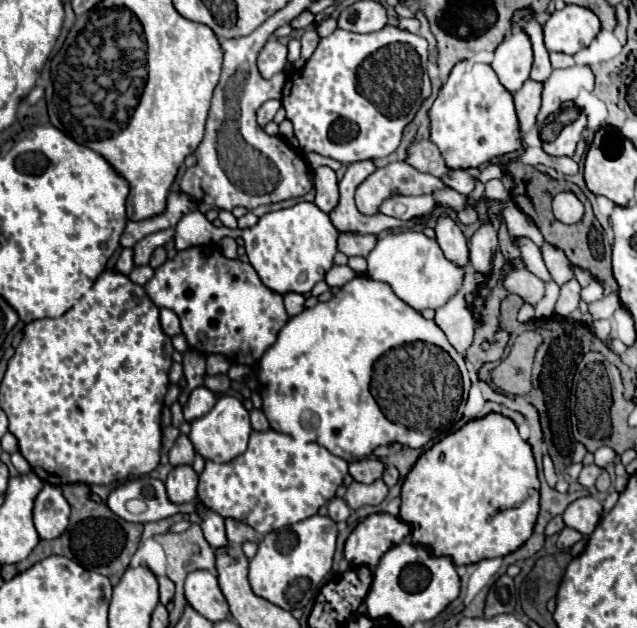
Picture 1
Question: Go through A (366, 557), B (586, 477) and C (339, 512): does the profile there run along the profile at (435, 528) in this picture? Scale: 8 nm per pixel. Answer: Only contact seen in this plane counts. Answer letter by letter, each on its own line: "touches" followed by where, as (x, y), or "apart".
A: touches (408, 523)
B: apart
C: apart

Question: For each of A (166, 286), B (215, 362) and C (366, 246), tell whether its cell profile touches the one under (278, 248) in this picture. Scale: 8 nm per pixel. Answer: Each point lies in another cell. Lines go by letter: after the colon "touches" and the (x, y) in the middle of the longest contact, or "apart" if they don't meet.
A: touches (268, 287)
B: apart
C: touches (337, 241)

